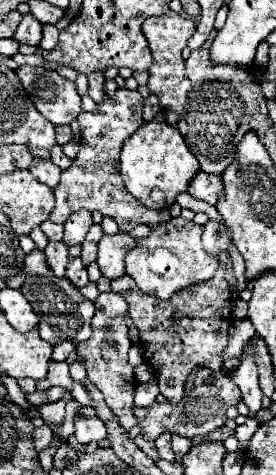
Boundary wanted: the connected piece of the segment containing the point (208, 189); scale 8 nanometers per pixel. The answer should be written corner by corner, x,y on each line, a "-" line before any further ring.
199,171
189,185
189,193
199,201
205,201
209,205
217,205
217,201
223,199
221,175
209,175
209,173

